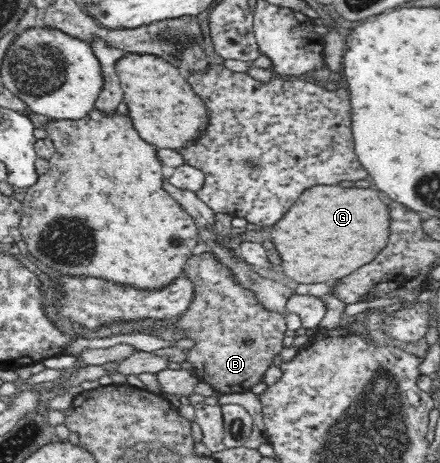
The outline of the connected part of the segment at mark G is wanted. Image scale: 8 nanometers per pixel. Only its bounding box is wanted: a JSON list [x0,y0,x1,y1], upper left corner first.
[268,184,389,284]

